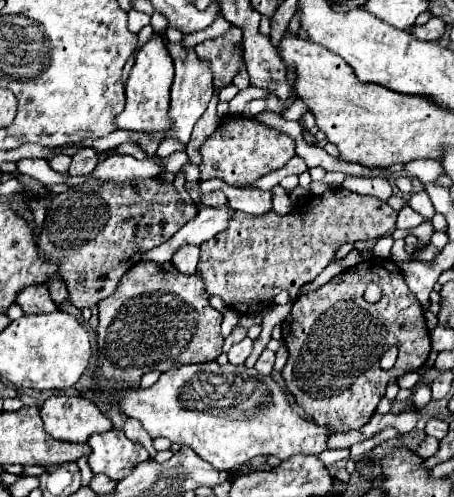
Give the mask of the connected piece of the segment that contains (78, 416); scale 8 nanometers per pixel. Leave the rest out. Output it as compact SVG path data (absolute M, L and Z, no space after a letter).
M53 395L41 407L45 431L59 441L85 443L91 433L111 429L111 421L89 399Z

